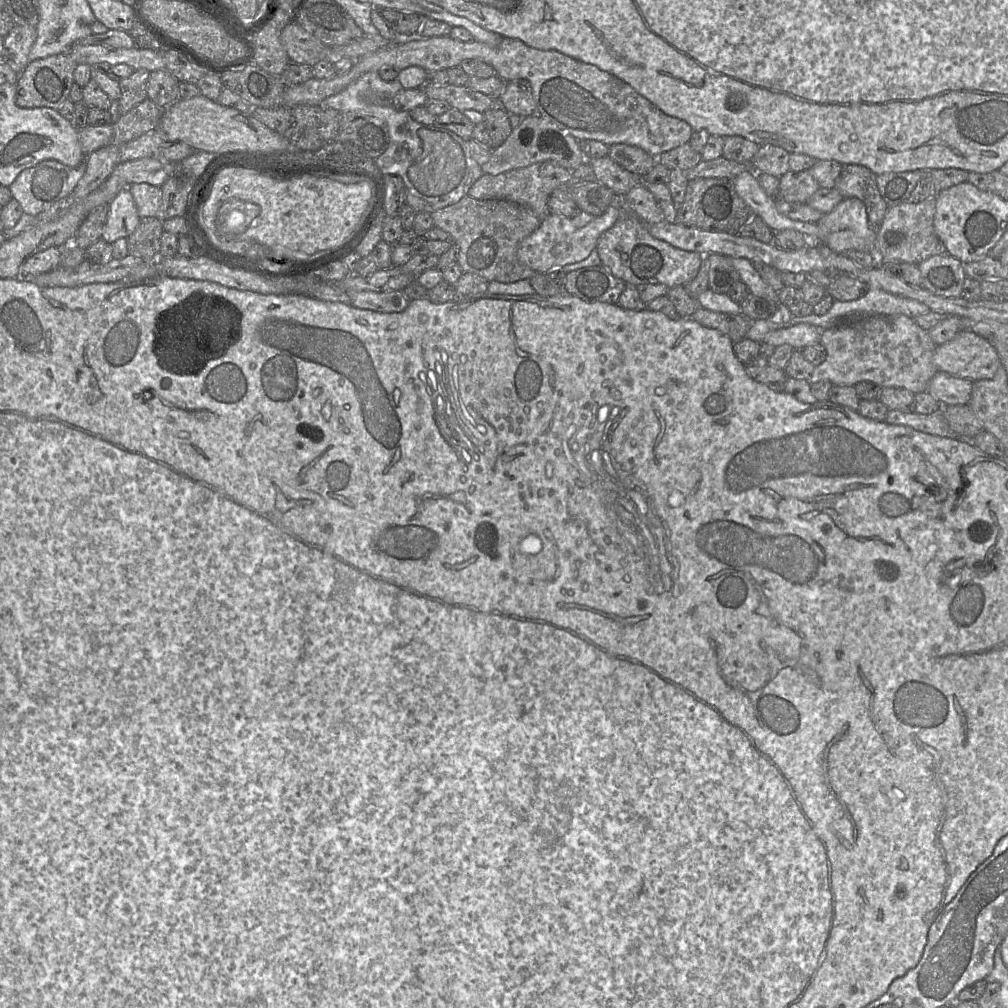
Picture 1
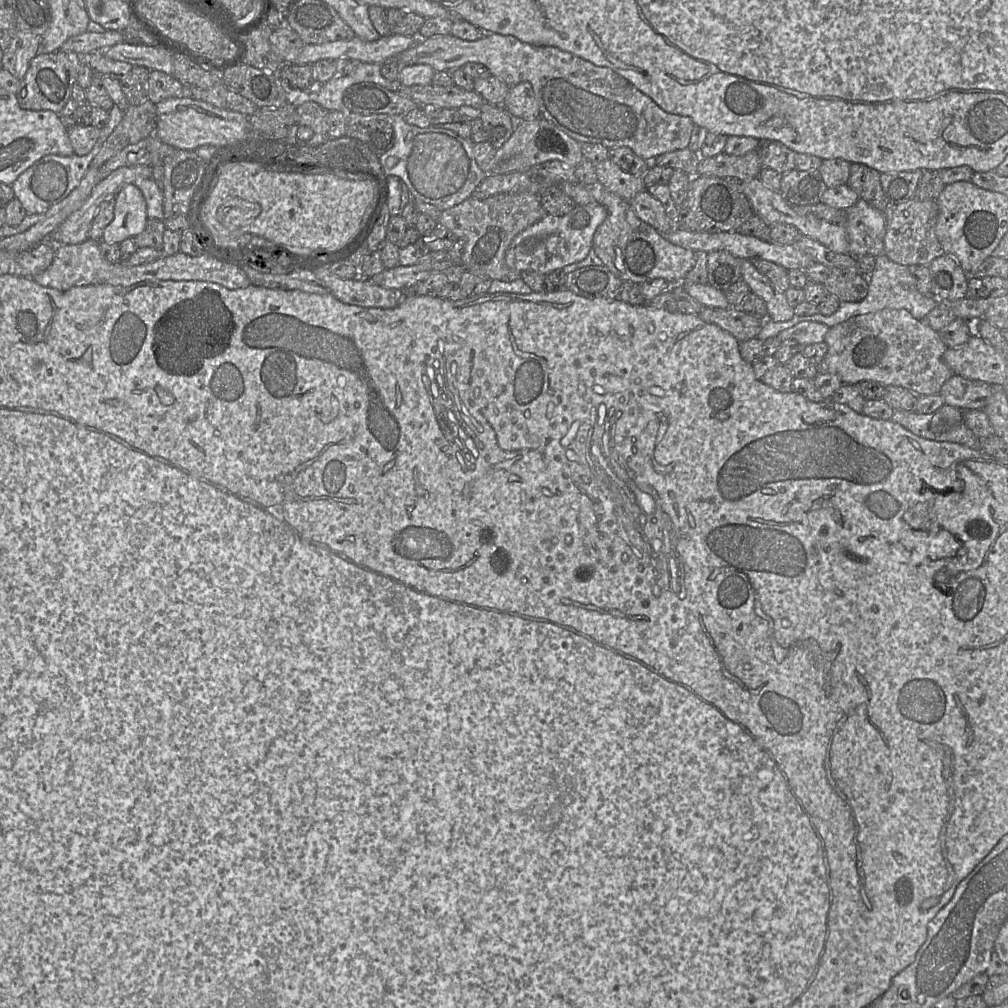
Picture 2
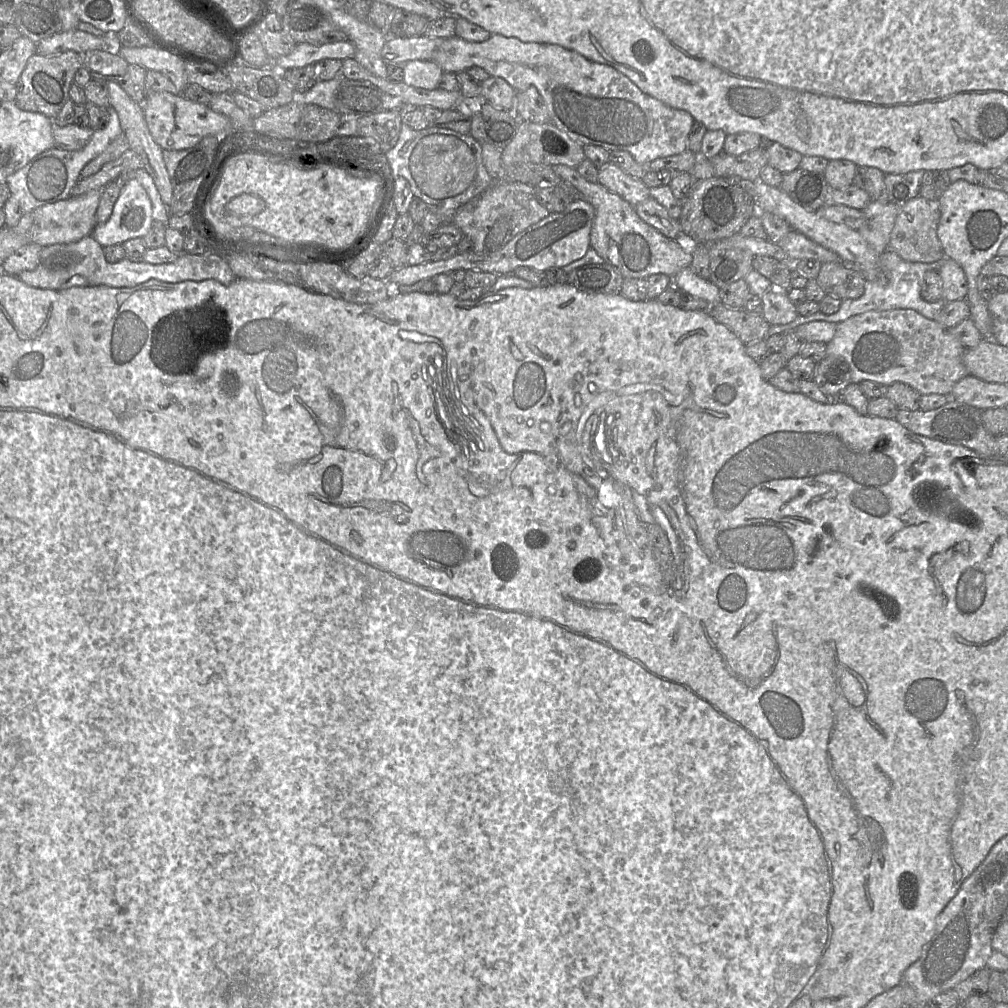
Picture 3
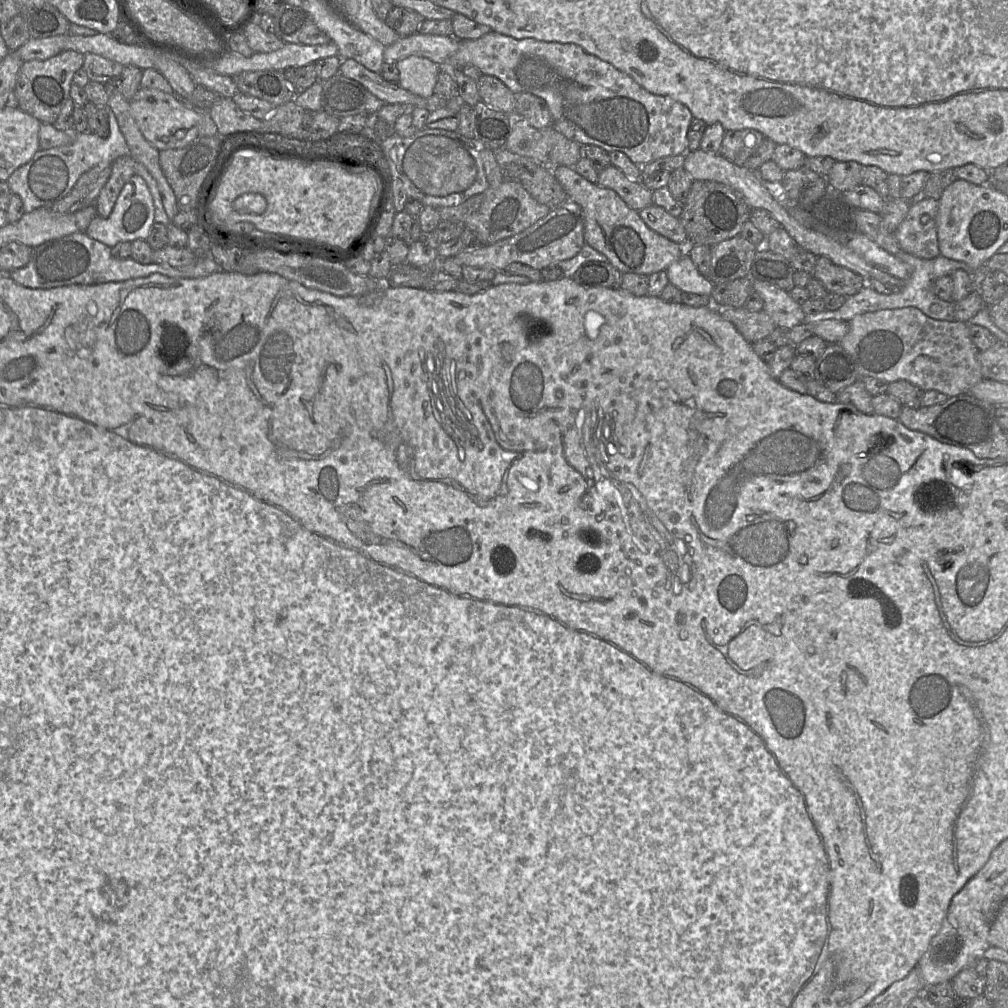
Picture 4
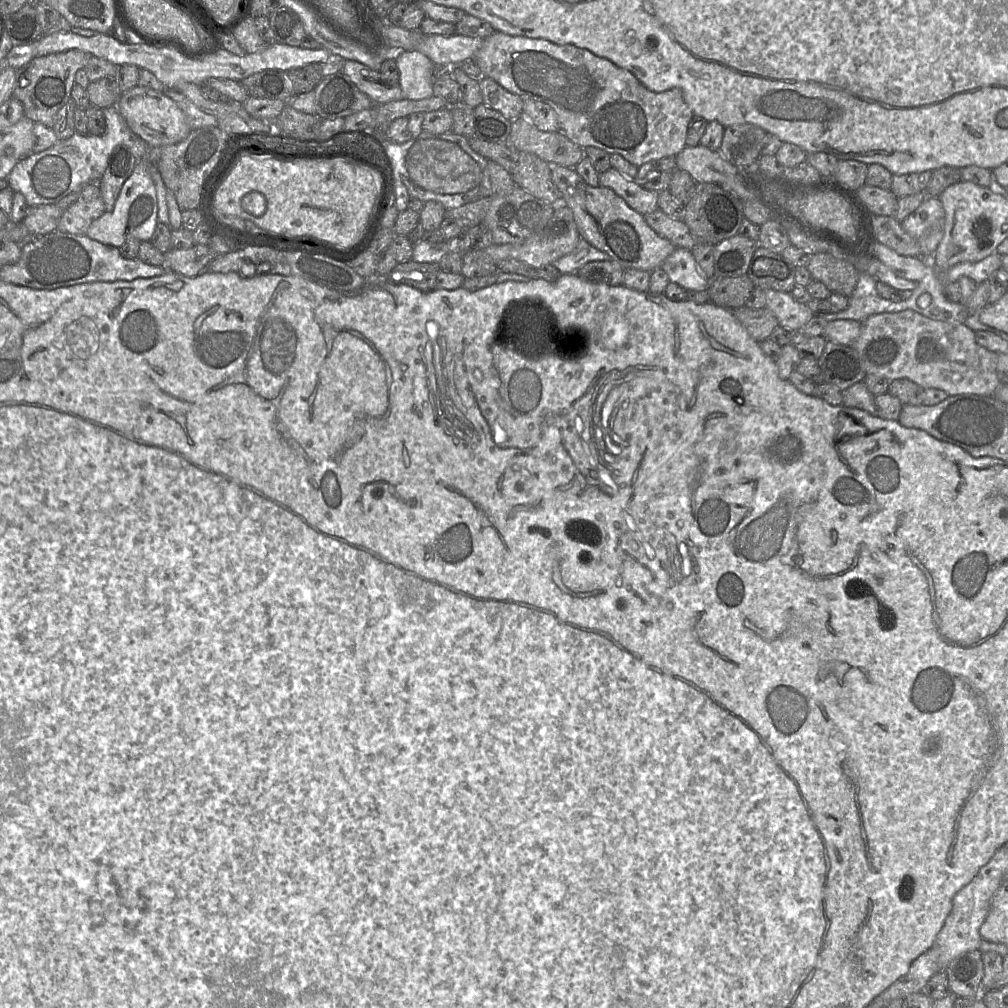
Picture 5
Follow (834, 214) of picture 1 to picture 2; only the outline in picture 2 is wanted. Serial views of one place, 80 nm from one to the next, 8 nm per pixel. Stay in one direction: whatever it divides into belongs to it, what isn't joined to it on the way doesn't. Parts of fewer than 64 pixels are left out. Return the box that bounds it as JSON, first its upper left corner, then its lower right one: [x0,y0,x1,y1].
[843,198,888,257]

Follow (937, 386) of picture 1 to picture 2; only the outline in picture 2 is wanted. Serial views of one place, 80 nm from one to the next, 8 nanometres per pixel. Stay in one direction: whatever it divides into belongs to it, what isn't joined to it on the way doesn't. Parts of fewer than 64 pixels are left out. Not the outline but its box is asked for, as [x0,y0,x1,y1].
[939,374,992,410]

